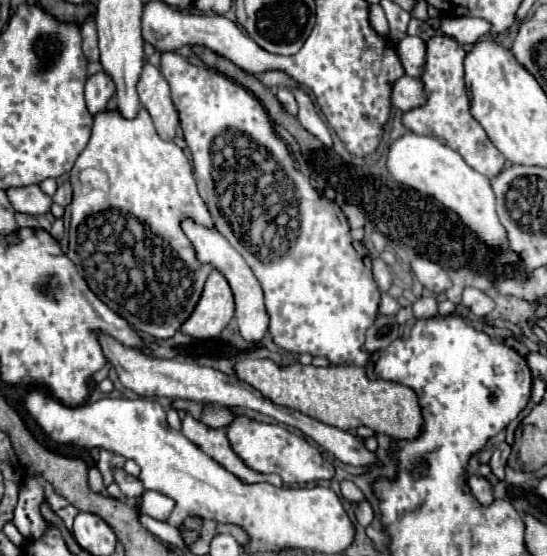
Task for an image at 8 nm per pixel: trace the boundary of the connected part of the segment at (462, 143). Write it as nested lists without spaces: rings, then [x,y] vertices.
[[[435,35],[427,43],[427,65],[423,75],[419,77],[425,85],[427,103],[403,113],[403,125],[419,135],[433,135],[451,149],[455,149],[469,167],[479,171],[481,175],[493,179],[505,167],[505,157],[491,143],[483,127],[469,113],[469,97],[463,79],[463,59],[465,49],[447,35]]]

